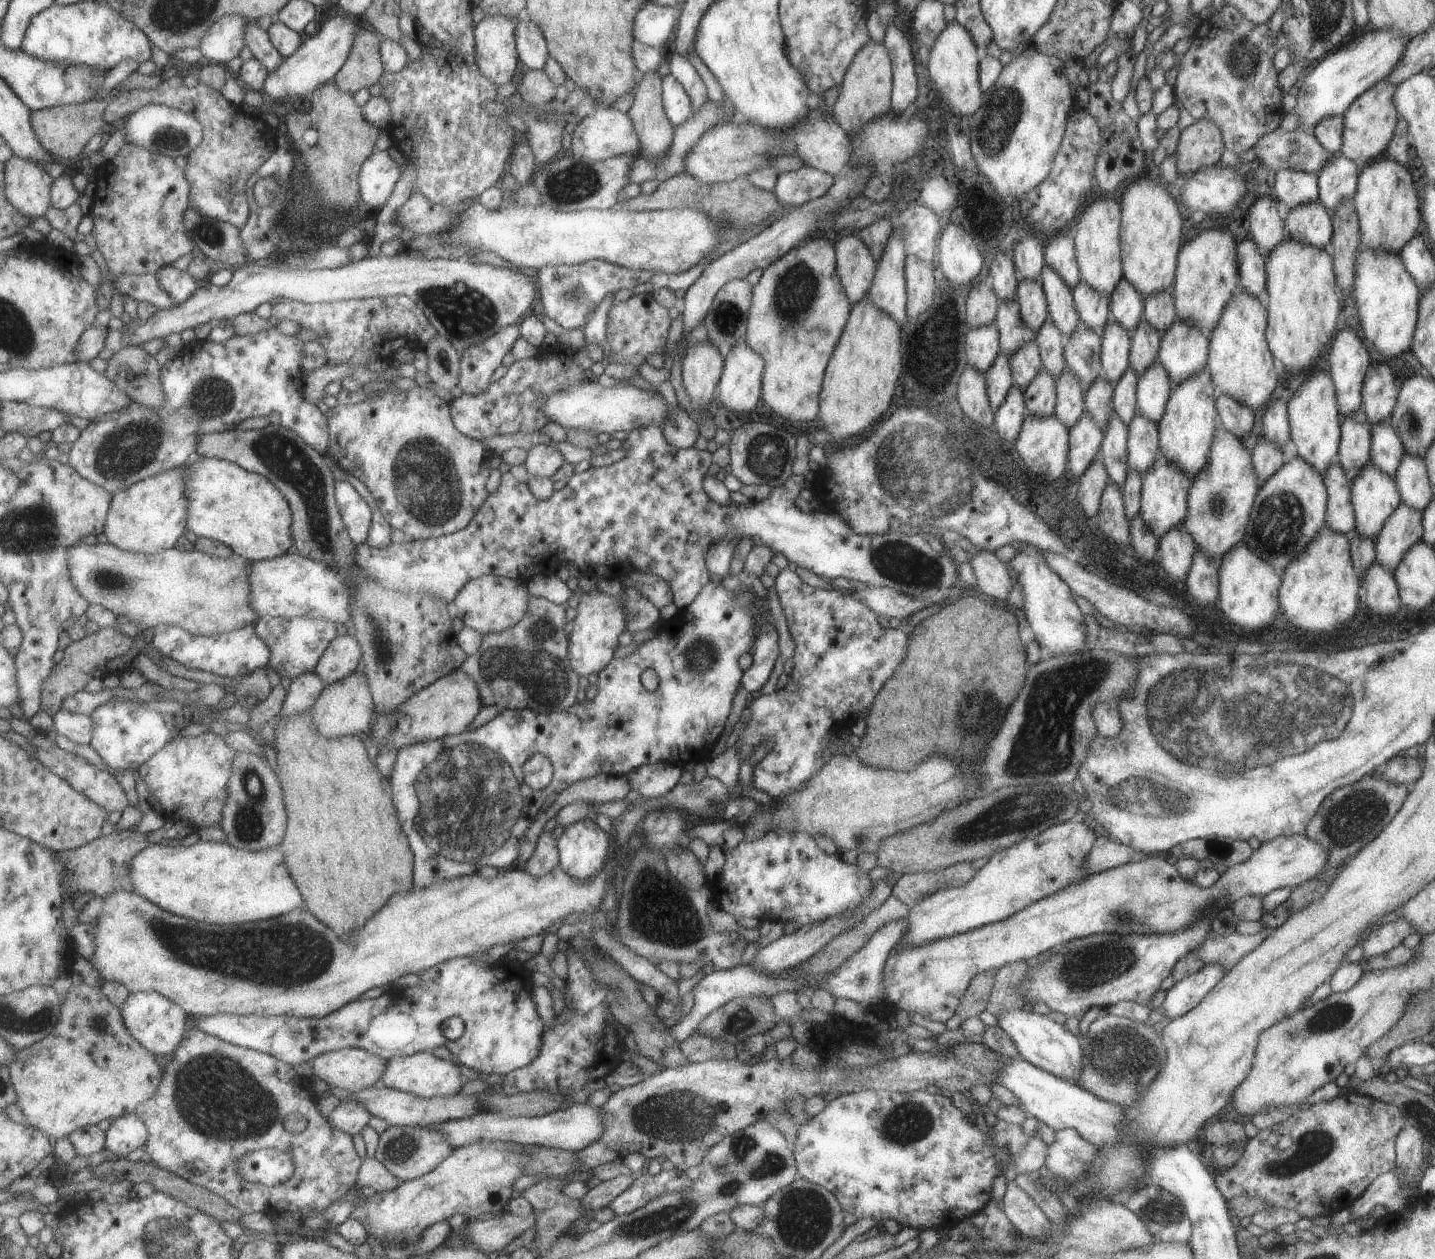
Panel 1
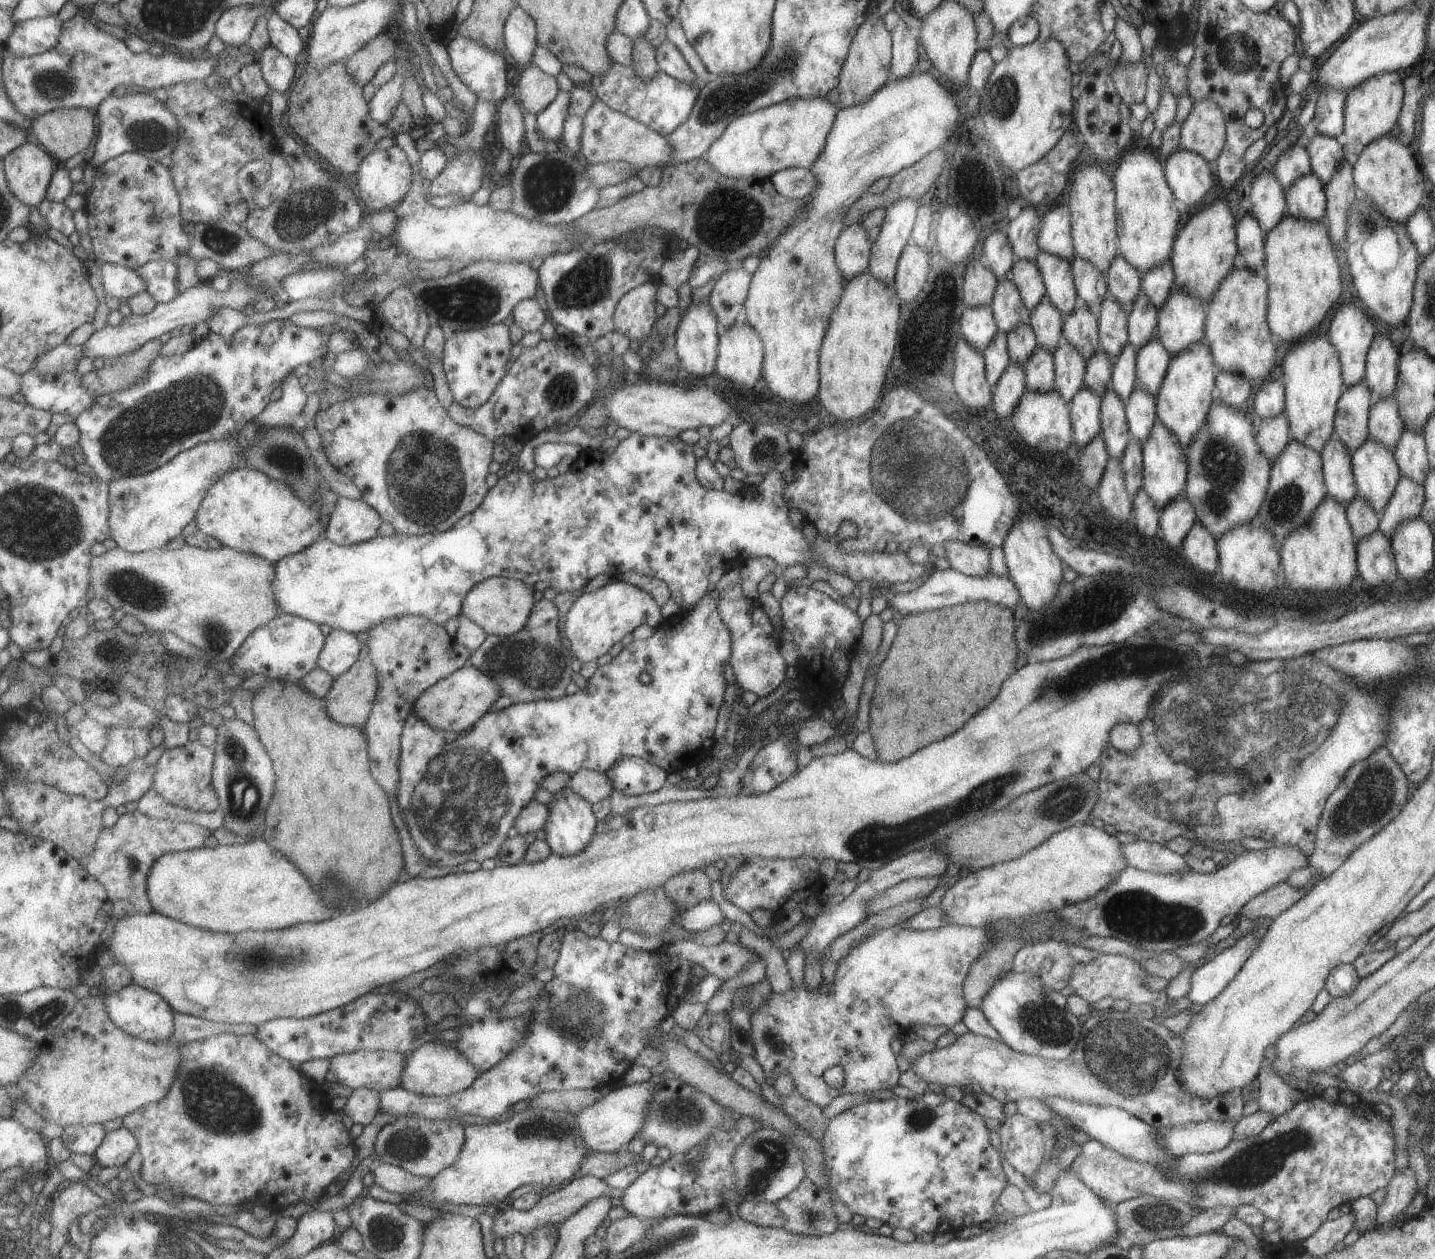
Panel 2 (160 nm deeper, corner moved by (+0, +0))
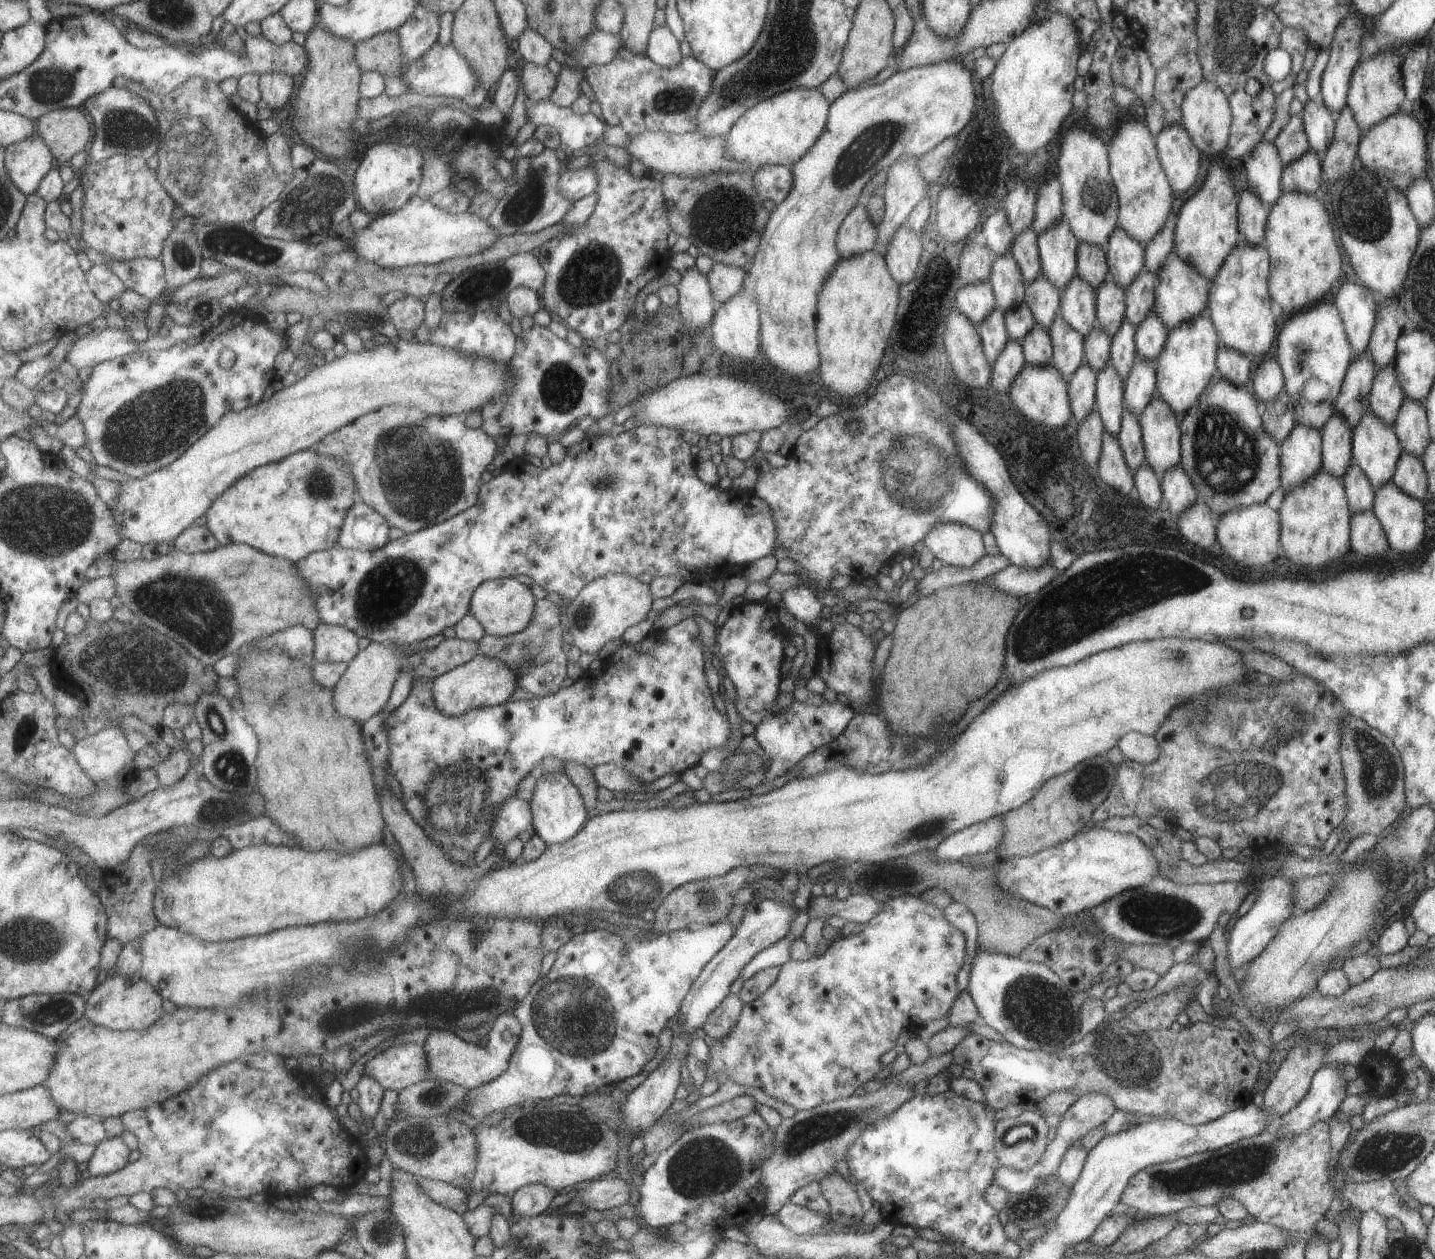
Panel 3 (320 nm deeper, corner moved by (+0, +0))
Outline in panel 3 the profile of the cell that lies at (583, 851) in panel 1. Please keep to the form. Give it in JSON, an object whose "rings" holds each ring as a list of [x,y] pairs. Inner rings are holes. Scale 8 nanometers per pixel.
{"rings":[[[563,772],[535,774],[535,780],[532,796],[528,800],[532,816],[531,828],[547,846],[570,839],[587,822],[586,808],[577,787]]]}

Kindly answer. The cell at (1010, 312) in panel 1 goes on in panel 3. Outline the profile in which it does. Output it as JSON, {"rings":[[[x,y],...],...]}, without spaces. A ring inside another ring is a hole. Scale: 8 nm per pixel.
{"rings":[[[1010,250],[993,257],[987,279],[992,286],[996,307],[1003,314],[1004,310],[1024,300],[1025,282]]]}

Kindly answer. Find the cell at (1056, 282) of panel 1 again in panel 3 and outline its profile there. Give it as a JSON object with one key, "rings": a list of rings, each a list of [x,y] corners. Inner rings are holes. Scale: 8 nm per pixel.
{"rings":[[[1063,218],[1036,234],[1041,268],[1059,292],[1076,275],[1078,240]]]}

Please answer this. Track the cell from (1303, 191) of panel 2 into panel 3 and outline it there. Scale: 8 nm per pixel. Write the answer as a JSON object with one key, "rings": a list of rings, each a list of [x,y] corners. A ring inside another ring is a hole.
{"rings":[[[1310,148],[1299,158],[1283,165],[1280,172],[1283,191],[1301,191],[1313,194],[1322,183],[1320,160],[1318,154]]]}

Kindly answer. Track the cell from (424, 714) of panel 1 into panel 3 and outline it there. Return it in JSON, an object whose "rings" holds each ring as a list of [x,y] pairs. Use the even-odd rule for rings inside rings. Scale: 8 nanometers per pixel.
{"rings":[[[477,655],[472,661],[459,665],[451,672],[434,679],[436,705],[448,715],[461,716],[464,712],[494,707],[506,703],[517,686],[518,678],[499,657]]]}

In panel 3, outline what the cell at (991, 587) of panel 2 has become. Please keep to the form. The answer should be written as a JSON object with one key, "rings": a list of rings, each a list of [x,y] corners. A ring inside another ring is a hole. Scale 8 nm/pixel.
{"rings":[[[1051,560],[1043,563],[1040,567],[1018,567],[1007,565],[1003,570],[993,573],[988,581],[993,581],[994,585],[1004,593],[1019,598],[1020,596],[1031,596],[1040,588],[1043,588],[1057,573]]]}

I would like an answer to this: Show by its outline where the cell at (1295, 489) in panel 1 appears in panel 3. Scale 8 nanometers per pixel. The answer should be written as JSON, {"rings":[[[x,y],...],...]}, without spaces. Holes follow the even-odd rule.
{"rings":[[[1296,422],[1278,447],[1284,495],[1286,490],[1302,483],[1322,466],[1320,429]]]}

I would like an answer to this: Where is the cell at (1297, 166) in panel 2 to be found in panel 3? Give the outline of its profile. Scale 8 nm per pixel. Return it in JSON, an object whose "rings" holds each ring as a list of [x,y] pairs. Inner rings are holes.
{"rings":[[[1301,112],[1290,115],[1289,120],[1274,138],[1273,144],[1277,147],[1279,158],[1284,165],[1310,149],[1304,133]]]}

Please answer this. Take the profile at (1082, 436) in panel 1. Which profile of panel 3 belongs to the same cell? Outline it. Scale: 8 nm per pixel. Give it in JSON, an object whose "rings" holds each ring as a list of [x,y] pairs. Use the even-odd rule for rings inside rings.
{"rings":[[[1082,362],[1067,380],[1070,411],[1078,423],[1095,407],[1096,373]]]}

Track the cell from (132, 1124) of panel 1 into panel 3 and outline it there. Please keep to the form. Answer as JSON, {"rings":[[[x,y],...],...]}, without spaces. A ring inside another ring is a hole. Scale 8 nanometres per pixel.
{"rings":[[[119,1136],[100,1142],[88,1161],[88,1172],[94,1177],[116,1173],[129,1166],[129,1146]]]}

